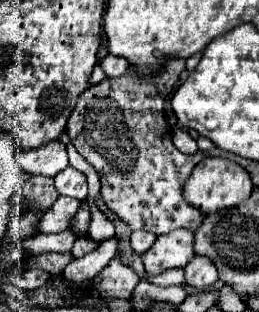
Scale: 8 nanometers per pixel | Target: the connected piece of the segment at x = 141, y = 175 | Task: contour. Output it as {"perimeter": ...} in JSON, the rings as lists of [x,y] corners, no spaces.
{"perimeter":[[[170,59],[158,73],[144,79],[134,67],[128,67],[124,75],[102,79],[98,85],[86,89],[68,119],[70,141],[98,171],[106,205],[132,229],[144,229],[156,235],[164,235],[178,227],[198,229],[204,215],[190,203],[184,203],[184,179],[188,179],[196,163],[204,157],[232,159],[230,155],[234,155],[219,148],[187,155],[174,147],[164,113],[164,99],[172,93],[182,71],[182,59]]]}

